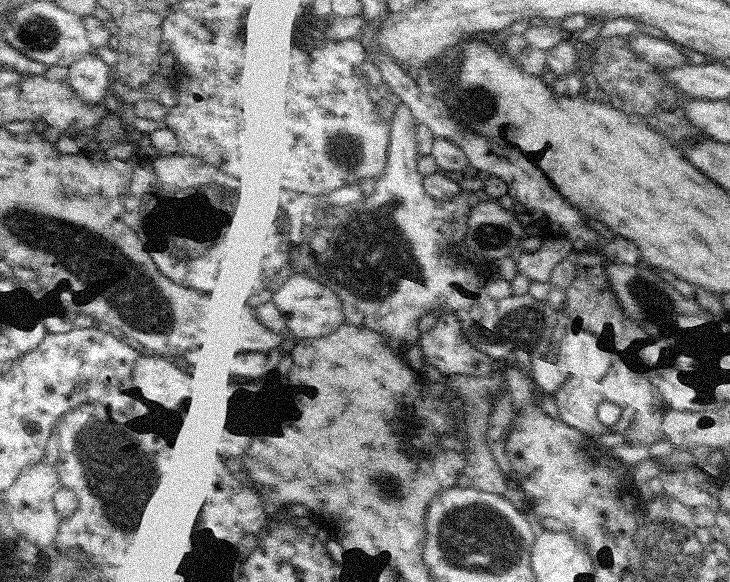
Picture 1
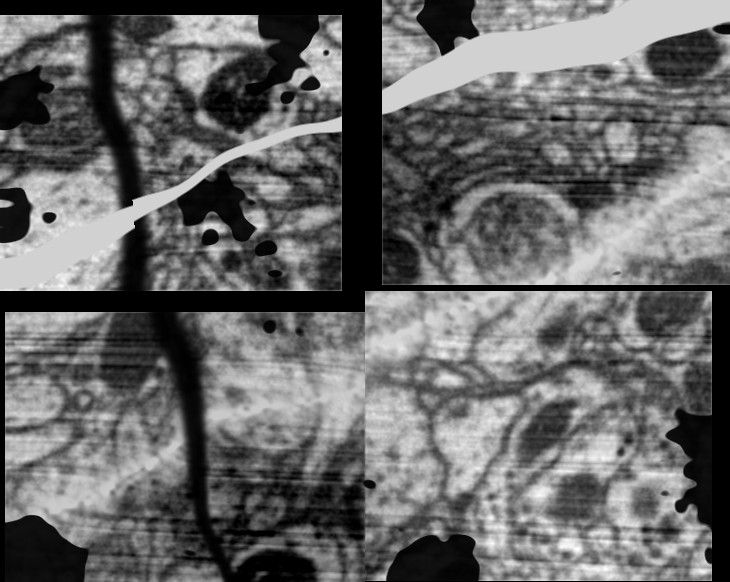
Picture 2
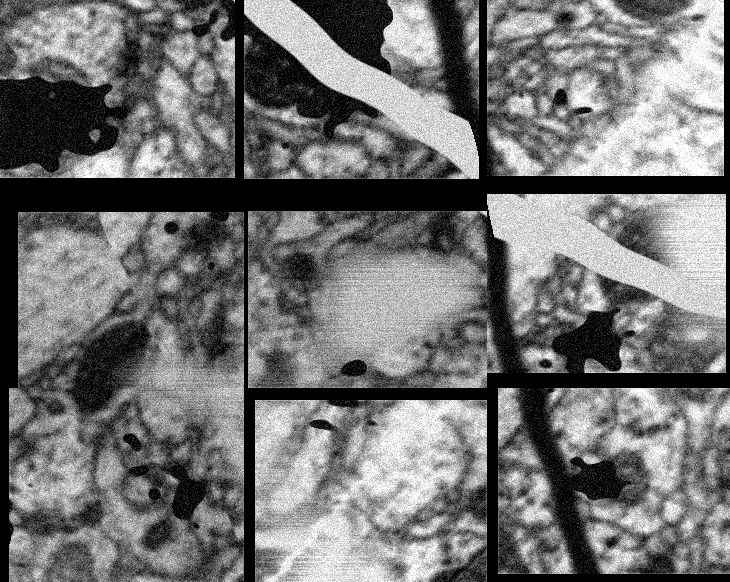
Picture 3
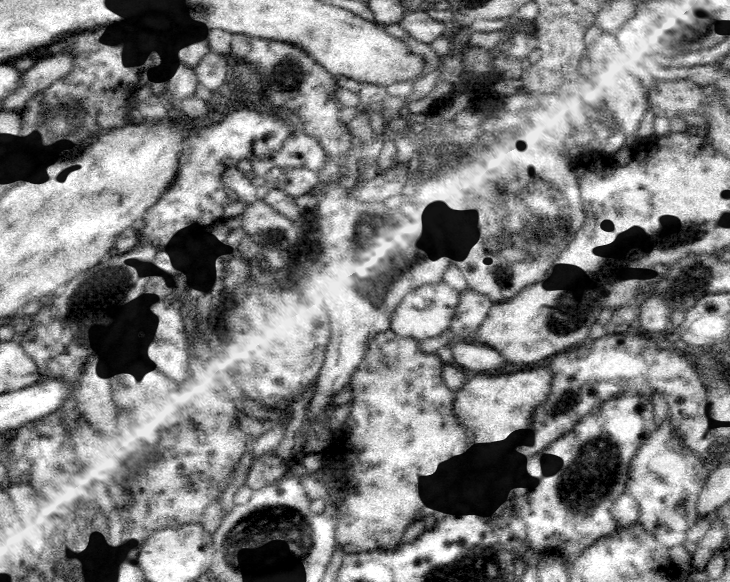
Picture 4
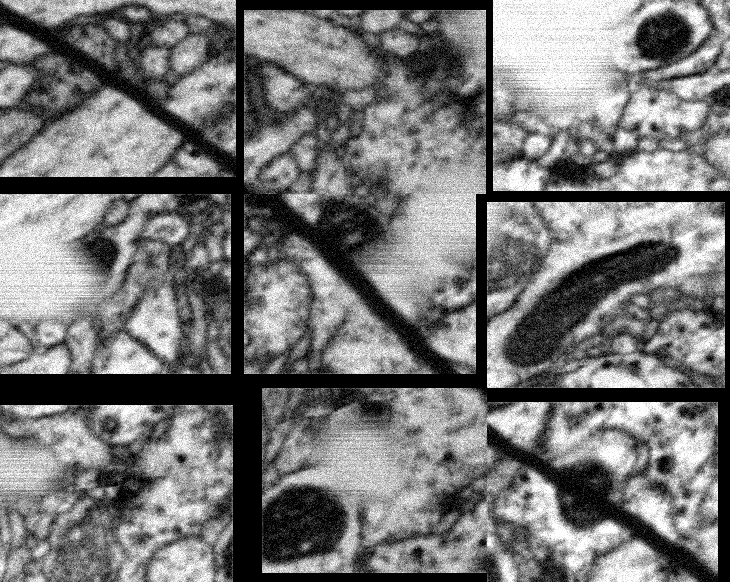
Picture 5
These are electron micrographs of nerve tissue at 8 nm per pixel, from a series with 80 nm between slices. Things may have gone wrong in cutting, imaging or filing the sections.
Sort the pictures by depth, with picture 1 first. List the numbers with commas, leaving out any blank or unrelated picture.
1, 5, 4, 2, 3

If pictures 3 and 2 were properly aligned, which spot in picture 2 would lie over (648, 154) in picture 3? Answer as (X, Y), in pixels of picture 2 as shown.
(689, 208)

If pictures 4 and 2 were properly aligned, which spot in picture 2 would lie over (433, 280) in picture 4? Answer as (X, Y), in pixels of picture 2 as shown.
(391, 316)

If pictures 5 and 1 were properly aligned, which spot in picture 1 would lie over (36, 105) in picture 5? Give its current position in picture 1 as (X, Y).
(705, 143)

